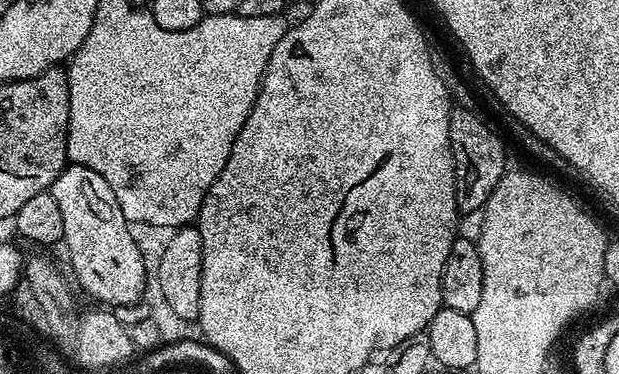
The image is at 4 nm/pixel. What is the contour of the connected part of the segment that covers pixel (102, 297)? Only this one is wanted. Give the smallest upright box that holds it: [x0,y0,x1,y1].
[51,164,145,307]

